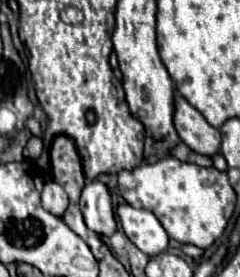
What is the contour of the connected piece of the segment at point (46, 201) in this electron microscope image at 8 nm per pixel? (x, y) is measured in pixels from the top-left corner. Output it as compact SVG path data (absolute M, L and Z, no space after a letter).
M47 182L43 192L41 192L41 204L47 212L55 214L55 216L63 216L63 212L67 210L69 198L65 194L65 190L57 184L57 182Z

